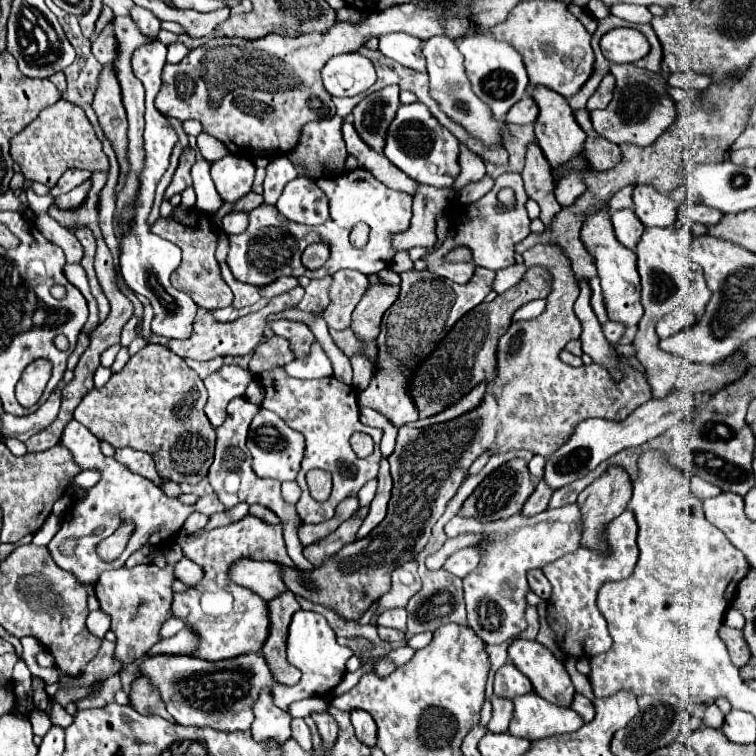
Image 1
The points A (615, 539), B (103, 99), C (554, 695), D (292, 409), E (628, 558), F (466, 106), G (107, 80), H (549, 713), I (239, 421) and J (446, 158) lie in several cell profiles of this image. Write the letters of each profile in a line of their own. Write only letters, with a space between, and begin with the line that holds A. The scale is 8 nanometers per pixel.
A E
B G
C
D
F
H
I
J

